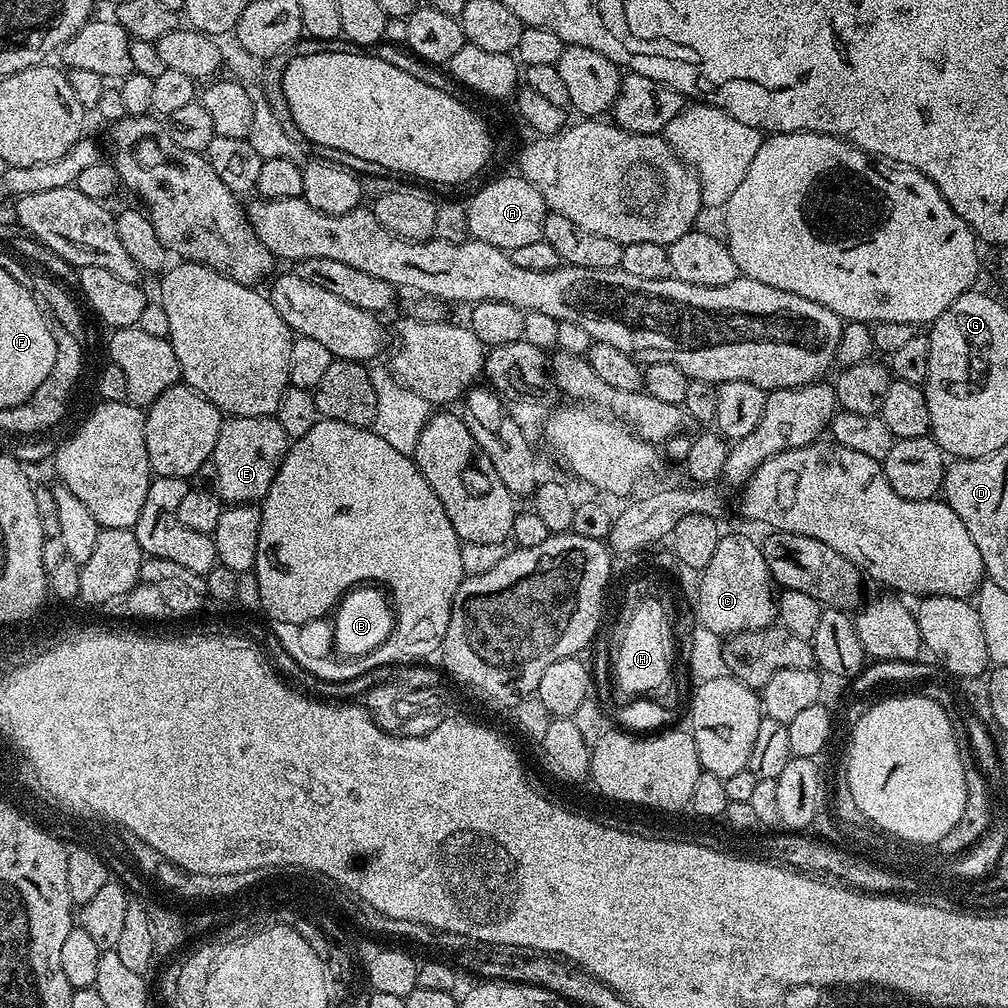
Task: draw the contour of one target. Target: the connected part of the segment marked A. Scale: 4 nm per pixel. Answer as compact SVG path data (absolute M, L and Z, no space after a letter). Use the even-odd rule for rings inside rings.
M519 174L500 176L489 184L484 184L469 200L466 200L470 218L470 237L481 240L495 248L503 248L512 253L518 246L538 242L544 238L544 223L549 211L542 194L530 181Z

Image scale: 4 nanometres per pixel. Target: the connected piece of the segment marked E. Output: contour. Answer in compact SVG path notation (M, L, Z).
M234 416L225 419L218 430L218 442L214 446L210 461L216 468L216 490L221 501L233 504L263 501L265 494L270 490L270 482L274 482L274 474L278 474L289 447L290 441L286 430L282 430L275 416Z

